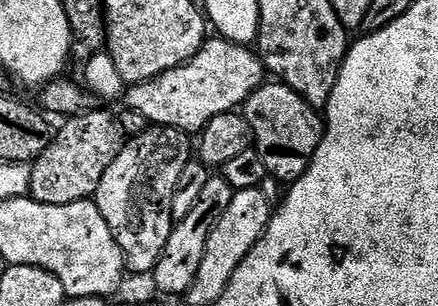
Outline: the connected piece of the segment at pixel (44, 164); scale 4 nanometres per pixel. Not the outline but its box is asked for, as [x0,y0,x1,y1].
[28,111,126,206]

